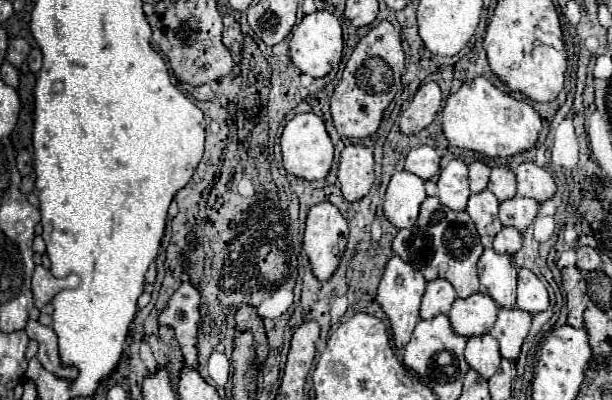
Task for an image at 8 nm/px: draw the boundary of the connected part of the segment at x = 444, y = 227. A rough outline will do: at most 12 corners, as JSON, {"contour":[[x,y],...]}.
{"contour":[[426,197],[392,251],[460,299],[480,289],[484,251],[466,211]]}

